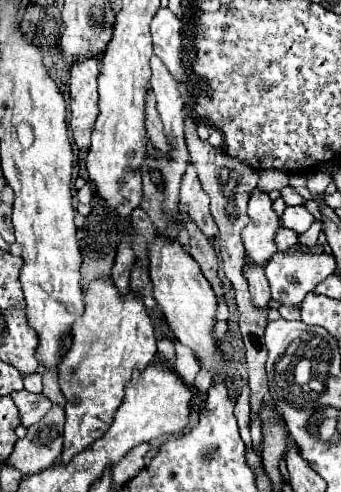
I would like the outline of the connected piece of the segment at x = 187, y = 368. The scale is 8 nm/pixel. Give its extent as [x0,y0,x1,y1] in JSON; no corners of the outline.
[175,340,201,384]

